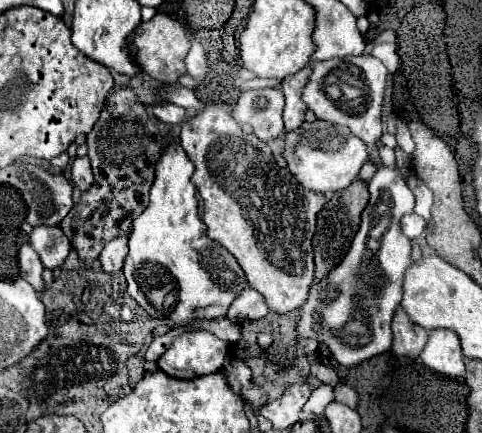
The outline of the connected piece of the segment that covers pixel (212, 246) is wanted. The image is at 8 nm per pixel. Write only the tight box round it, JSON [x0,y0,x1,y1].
[124,138,246,322]

